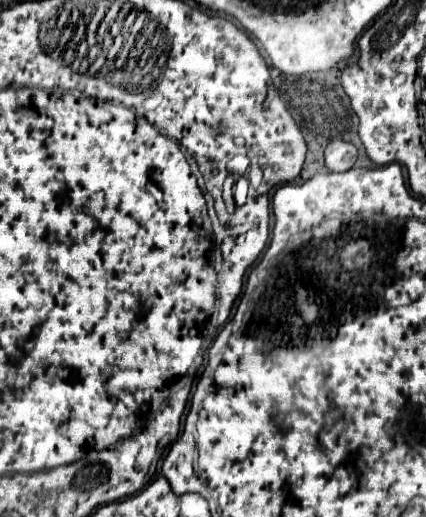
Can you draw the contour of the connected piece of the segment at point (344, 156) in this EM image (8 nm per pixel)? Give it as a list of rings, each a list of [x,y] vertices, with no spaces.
[[[330,141],[328,147],[326,147],[326,153],[324,153],[326,167],[334,173],[348,171],[348,169],[352,169],[352,165],[356,161],[356,155],[358,155],[358,149],[352,143]]]

